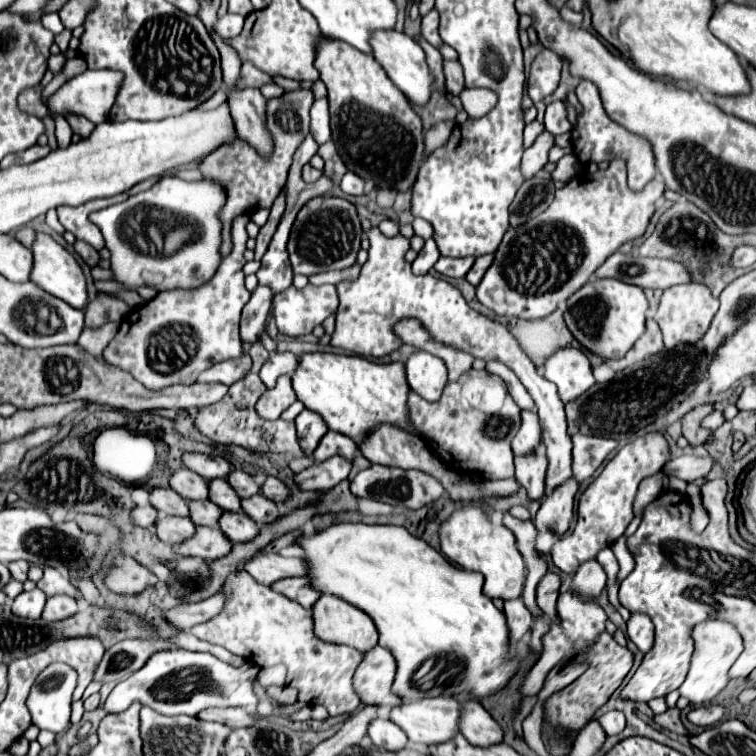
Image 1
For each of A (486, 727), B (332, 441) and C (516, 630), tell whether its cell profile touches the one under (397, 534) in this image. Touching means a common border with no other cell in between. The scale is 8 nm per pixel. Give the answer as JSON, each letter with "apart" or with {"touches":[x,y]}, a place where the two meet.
{"A":{"touches":[470,698]},"B":"apart","C":{"touches":[507,630]}}

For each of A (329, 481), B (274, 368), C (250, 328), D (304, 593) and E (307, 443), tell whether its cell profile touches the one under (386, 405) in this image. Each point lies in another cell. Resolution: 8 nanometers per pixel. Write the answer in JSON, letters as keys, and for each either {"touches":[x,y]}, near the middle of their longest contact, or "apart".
{"A":"apart","B":{"touches":[297,367]},"C":"apart","D":"apart","E":{"touches":[320,416]}}

